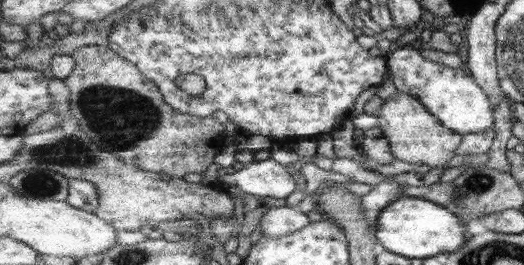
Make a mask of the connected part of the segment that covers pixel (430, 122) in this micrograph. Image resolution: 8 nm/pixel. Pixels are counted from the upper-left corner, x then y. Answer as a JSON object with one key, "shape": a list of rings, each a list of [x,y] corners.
{"shape":[[[401,92],[393,94],[381,105],[377,125],[383,129],[389,140],[393,155],[407,163],[429,164],[431,167],[441,167],[455,156],[457,148],[461,146],[464,135],[445,127],[441,120],[429,112],[429,108],[417,99],[417,96]]]}

